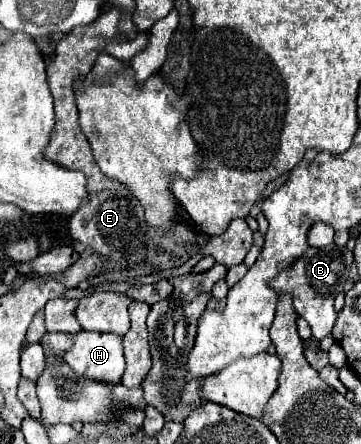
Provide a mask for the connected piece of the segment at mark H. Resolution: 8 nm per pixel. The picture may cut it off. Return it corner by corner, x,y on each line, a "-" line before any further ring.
80,331
74,335
74,347
64,353
64,361
76,375
84,375
104,385
116,385
124,373
122,337

